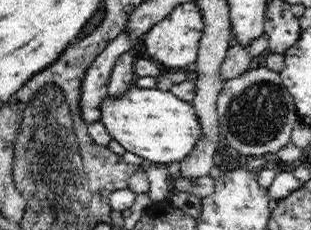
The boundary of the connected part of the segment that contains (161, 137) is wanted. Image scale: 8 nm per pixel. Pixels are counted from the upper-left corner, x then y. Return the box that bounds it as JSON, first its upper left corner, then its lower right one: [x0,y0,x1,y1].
[101,87,203,163]

